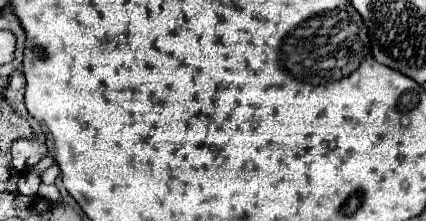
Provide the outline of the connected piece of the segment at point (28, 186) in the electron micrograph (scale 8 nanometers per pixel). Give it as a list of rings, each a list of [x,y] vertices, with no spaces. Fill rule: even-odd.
[[[26,173],[20,181],[18,181],[18,191],[20,193],[26,193],[26,195],[34,195],[38,191],[38,185],[40,185],[40,179],[34,175],[34,173]]]

